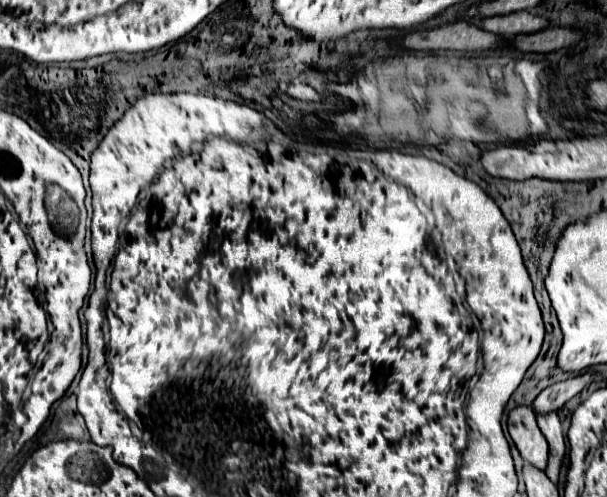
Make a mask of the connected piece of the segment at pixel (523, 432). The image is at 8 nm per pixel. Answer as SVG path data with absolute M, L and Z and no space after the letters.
M518 406L508 414L508 432L514 440L520 456L536 466L546 470L548 466L548 442L536 424L536 416L530 406Z

